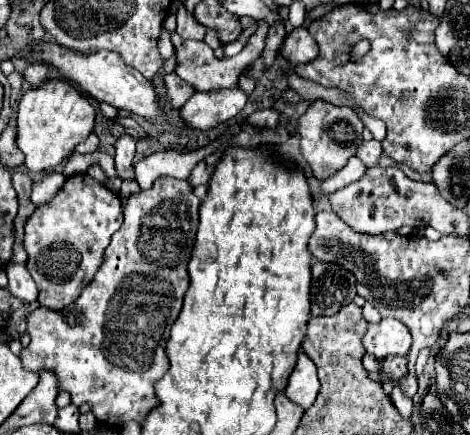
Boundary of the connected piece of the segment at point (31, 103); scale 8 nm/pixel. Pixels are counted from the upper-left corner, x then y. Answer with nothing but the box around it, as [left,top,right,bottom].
[17,79,95,173]

